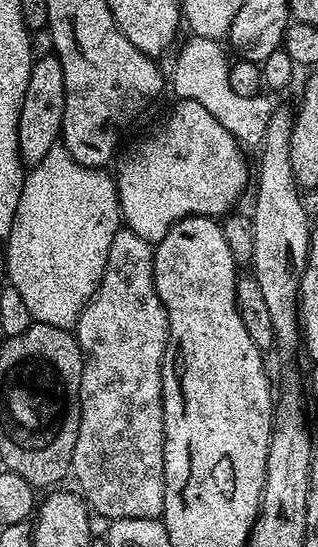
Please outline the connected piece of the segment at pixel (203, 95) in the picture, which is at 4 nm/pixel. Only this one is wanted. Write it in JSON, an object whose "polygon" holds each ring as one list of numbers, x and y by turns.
{"polygon":[[189,35,187,39,184,45,179,45,180,53,176,56,172,76,170,72,170,88,177,92,180,100,193,100,198,102,198,106,206,106,206,110,210,110,210,114,233,135,239,145,248,150,259,149,264,143,266,126,270,126,274,104,271,104,267,100,269,97,264,94,250,98,241,98,240,95,234,94,228,69,230,56,220,40,194,35]]}

